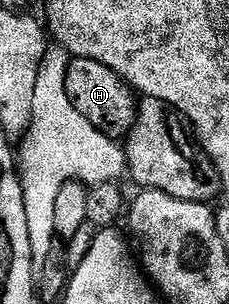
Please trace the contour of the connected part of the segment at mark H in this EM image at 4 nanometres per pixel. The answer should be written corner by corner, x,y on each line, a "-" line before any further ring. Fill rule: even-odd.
71,57
66,68
66,94
68,99
72,99
76,111
80,111
80,115
84,115
96,131
116,142
129,137
138,118
139,98
128,82
112,71
110,65
96,63
96,59

